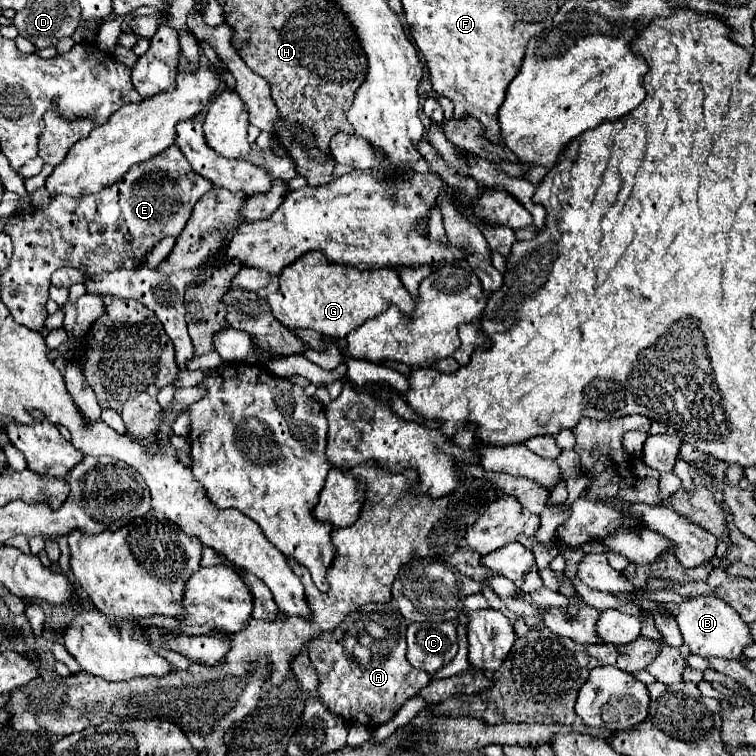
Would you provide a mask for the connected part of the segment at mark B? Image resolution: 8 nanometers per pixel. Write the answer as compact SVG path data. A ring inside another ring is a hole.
M692 597L682 605L666 603L664 609L668 609L668 613L674 615L676 623L680 627L680 633L684 637L684 643L690 647L690 651L704 657L704 659L722 657L722 659L742 661L742 649L752 643L752 635L748 631L748 625L722 599L716 599L716 597Z

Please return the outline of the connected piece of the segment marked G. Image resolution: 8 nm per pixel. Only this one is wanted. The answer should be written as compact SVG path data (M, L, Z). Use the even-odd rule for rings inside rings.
M310 251L304 257L300 257L298 261L294 261L292 265L288 265L282 273L280 273L280 291L268 295L268 303L272 307L274 317L290 329L300 329L300 327L310 327L322 335L330 335L334 339L344 339L346 333L350 333L352 329L360 327L366 319L380 315L391 305L396 305L406 317L412 317L412 309L416 305L414 297L406 291L406 287L402 285L398 271L392 267L382 267L382 269L356 269L352 265L338 265L338 263L330 263L326 261L326 257L320 251Z

